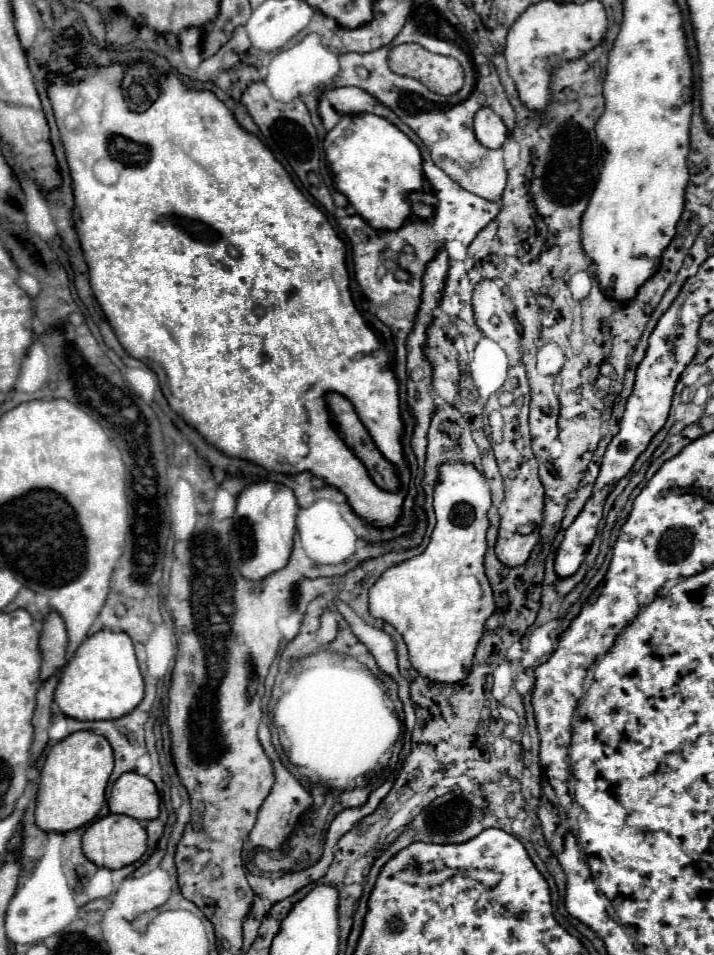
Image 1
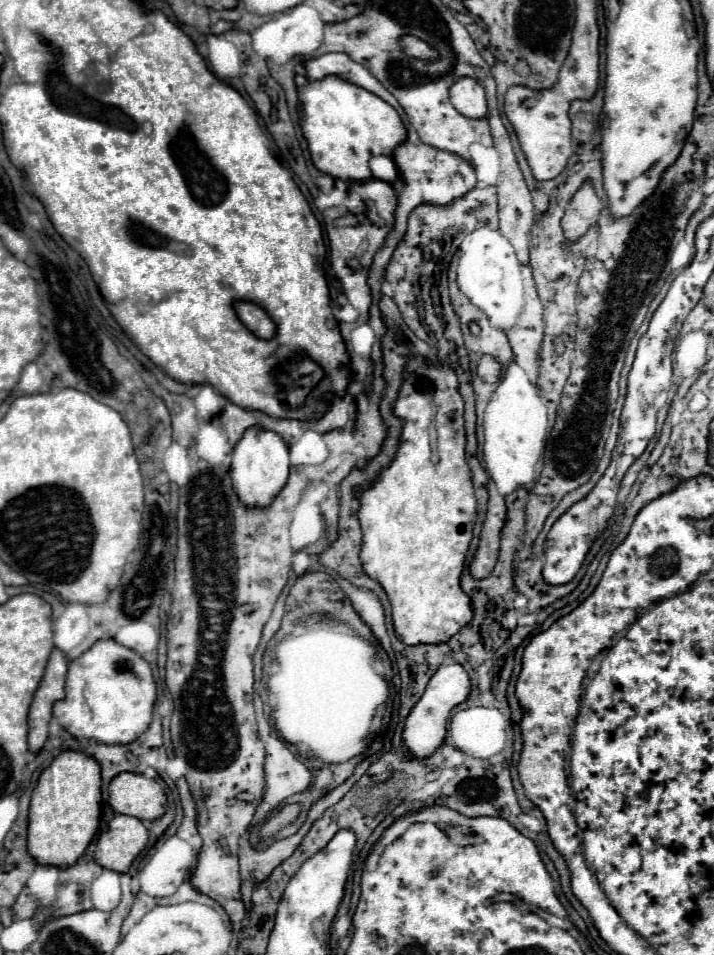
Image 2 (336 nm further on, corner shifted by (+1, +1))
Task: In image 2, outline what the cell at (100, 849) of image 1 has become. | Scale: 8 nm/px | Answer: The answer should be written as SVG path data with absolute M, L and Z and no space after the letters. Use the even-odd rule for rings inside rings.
M115 815L107 831L99 835L95 861L111 871L127 873L133 859L147 845L147 829L137 817Z

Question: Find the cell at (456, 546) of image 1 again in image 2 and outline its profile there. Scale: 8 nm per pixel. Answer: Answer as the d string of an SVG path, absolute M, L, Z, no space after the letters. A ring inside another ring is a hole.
M411 357L403 375L405 381L393 409L395 415L405 421L397 455L393 463L381 473L379 481L361 493L361 563L363 571L385 589L393 609L395 633L405 645L447 643L473 619L469 595L461 591L461 573L475 521L471 471L465 461L463 399L457 389L455 373L447 367L431 369L423 357Z

